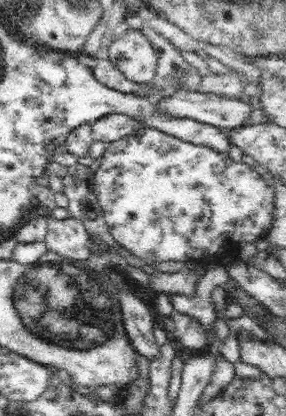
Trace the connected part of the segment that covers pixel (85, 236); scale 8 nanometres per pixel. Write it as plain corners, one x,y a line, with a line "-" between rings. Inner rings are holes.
54,214
49,215
45,237
48,251
40,262
41,264
64,260
84,262
86,255
90,253
89,239
91,235
82,221
73,217
56,219

